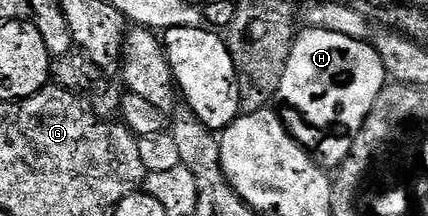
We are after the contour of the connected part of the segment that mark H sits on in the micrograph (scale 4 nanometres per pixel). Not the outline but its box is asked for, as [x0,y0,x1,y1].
[277,28,388,168]

